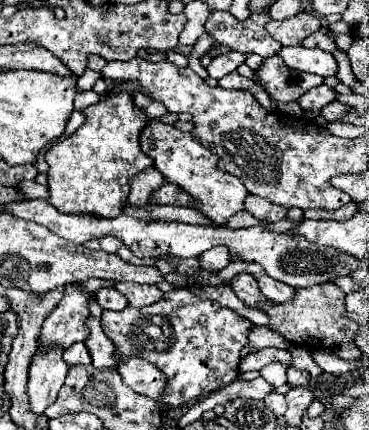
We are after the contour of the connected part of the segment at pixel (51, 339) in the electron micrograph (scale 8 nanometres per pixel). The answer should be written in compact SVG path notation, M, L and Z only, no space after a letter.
M69 284L65 288L63 300L43 322L39 344L43 348L53 344L69 348L75 342L85 342L89 338L87 318L91 316L89 314L91 298L93 294L83 290L79 284Z

